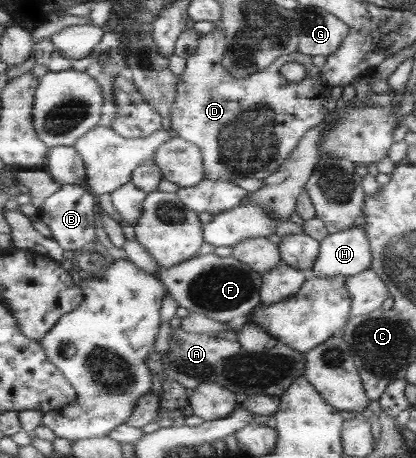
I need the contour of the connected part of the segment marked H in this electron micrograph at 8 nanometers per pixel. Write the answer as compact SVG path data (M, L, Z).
M361 222L353 228L330 234L320 244L319 260L309 276L349 277L371 269L373 249Z

